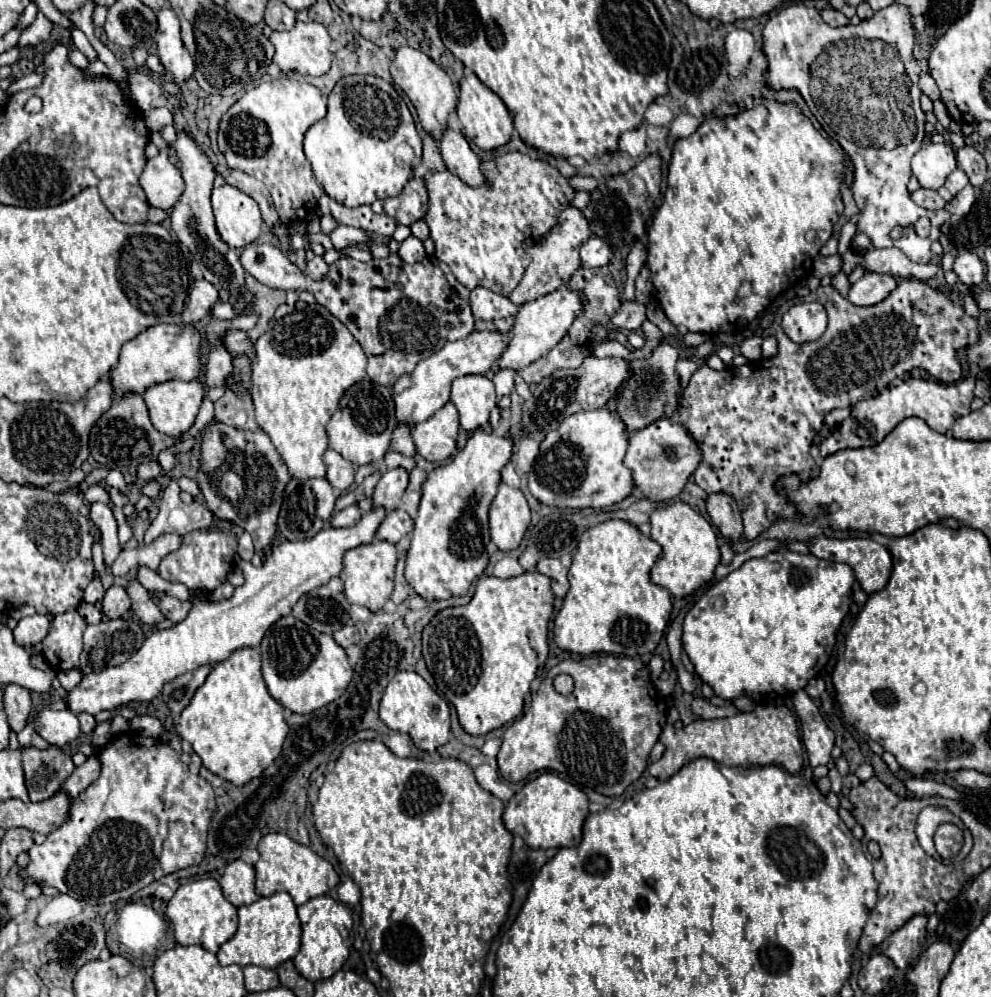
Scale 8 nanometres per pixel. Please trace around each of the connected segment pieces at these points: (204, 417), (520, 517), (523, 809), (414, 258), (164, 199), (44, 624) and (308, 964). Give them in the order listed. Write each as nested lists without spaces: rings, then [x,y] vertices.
[[[204,398],[194,425],[182,435],[182,439],[185,440],[200,434],[202,429],[208,426],[213,419],[214,405],[209,399]]]
[[[500,483],[498,495],[490,507],[490,537],[500,551],[512,551],[520,545],[530,525],[530,507],[526,497],[506,483]]]
[[[542,773],[526,783],[504,811],[504,825],[510,833],[520,835],[532,849],[576,847],[582,841],[582,825],[588,817],[588,797],[576,785],[560,779],[556,773]]]
[[[410,235],[406,241],[400,243],[400,249],[398,249],[398,255],[406,261],[406,263],[418,263],[426,257],[426,251],[424,251],[424,245],[418,237]]]
[[[156,139],[156,143],[160,153],[158,157],[146,161],[138,183],[152,207],[170,211],[184,191],[184,181],[180,171],[168,161],[168,145],[162,139]]]
[[[32,615],[32,617],[24,617],[18,621],[18,627],[14,629],[14,639],[16,643],[30,647],[40,643],[50,629],[50,615]]]
[[[322,895],[300,905],[298,917],[302,921],[302,947],[294,957],[298,973],[304,975],[308,981],[320,981],[332,977],[336,971],[342,969],[354,941],[350,909],[340,901],[334,901],[330,895]]]

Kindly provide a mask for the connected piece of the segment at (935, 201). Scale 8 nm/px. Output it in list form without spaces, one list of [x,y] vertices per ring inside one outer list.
[[[922,187],[912,193],[912,201],[924,209],[942,209],[946,205],[946,201],[934,189],[922,189]]]

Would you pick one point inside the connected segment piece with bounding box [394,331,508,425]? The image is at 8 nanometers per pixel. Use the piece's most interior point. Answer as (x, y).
(418, 395)

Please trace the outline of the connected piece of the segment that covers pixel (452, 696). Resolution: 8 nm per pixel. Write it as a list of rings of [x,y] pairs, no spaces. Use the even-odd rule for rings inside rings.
[[[526,571],[518,577],[512,577],[512,579],[498,579],[498,577],[488,577],[488,575],[482,575],[478,579],[478,585],[476,585],[476,591],[474,591],[474,597],[470,599],[468,605],[464,607],[448,607],[444,611],[440,611],[422,631],[422,653],[424,653],[424,659],[426,659],[426,665],[428,665],[428,671],[432,673],[434,681],[436,681],[436,687],[438,691],[456,707],[456,713],[458,713],[458,719],[460,719],[460,725],[464,727],[466,733],[470,735],[486,735],[490,733],[492,729],[500,729],[502,725],[506,725],[508,721],[514,721],[520,713],[522,713],[522,707],[524,707],[524,699],[526,695],[530,693],[530,683],[532,679],[536,677],[540,665],[546,663],[548,659],[548,624],[554,616],[554,593],[550,589],[550,579],[538,571]],[[474,663],[480,665],[482,673],[474,673]]]

